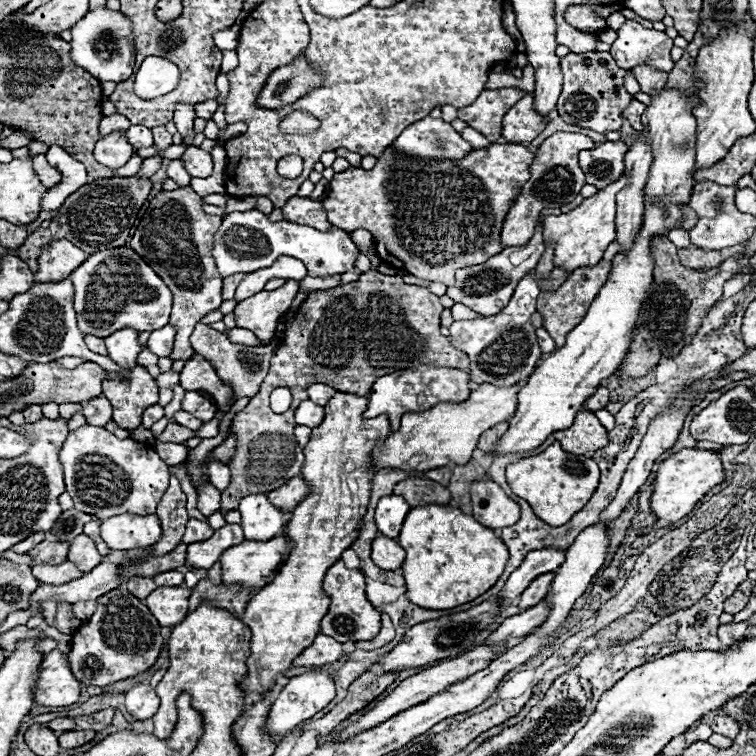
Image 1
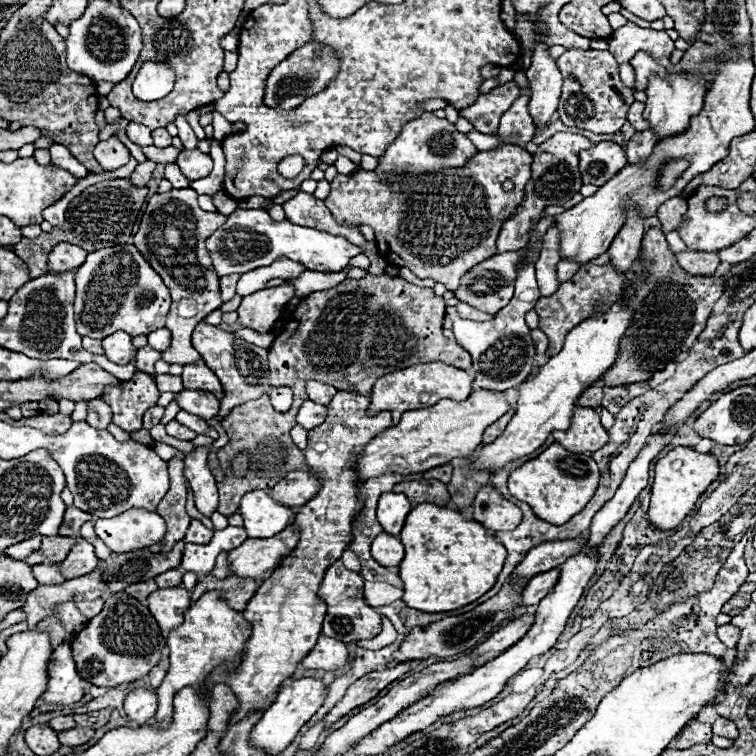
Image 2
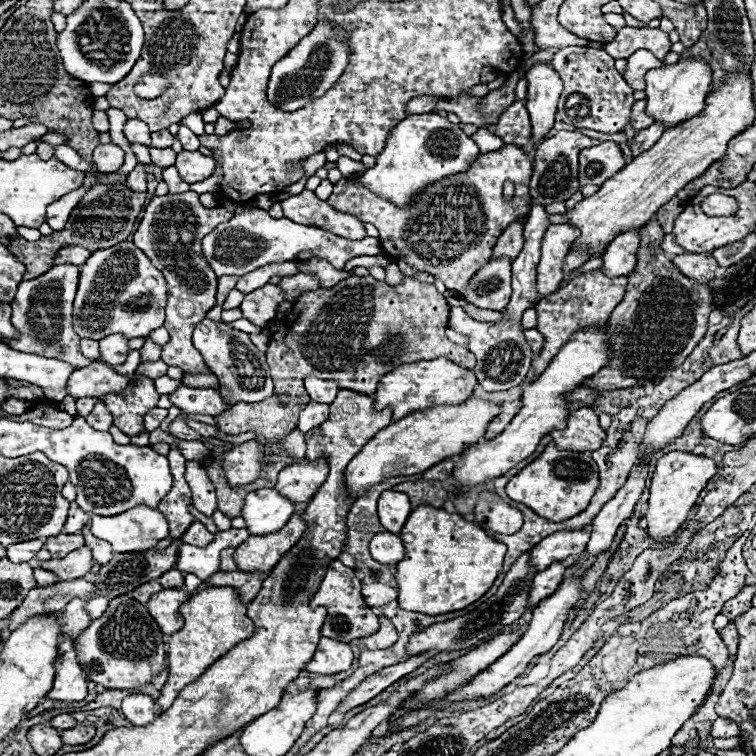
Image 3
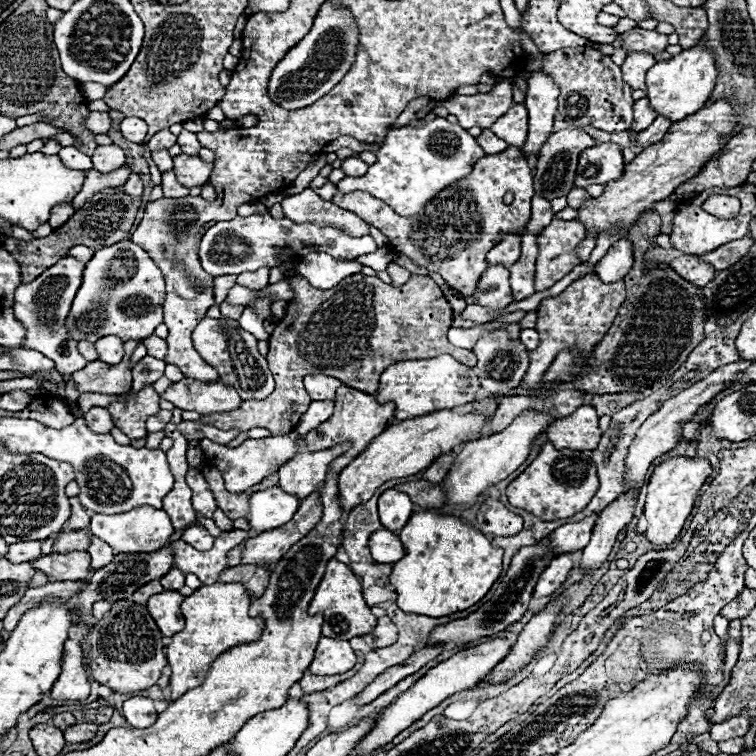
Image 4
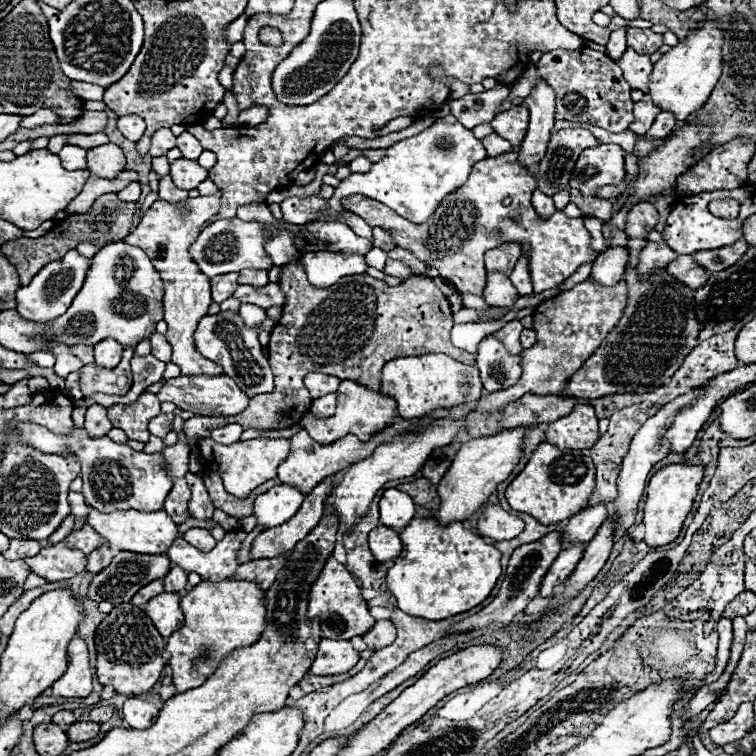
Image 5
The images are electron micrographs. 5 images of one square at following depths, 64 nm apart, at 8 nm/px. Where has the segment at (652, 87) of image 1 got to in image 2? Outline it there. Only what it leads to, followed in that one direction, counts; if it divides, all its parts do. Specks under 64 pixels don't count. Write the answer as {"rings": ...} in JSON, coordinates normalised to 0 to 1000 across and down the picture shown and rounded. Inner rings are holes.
{"rings":[[[854,69],[841,71],[833,85],[841,95],[841,119],[854,119],[860,101],[881,101],[884,98],[884,93],[878,87],[870,87],[862,77],[857,77]]]}

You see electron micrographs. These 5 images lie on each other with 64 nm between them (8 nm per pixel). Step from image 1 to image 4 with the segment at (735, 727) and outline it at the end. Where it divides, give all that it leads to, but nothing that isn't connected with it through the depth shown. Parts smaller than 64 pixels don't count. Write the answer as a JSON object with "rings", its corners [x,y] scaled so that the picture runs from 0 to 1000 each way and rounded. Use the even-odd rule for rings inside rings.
{"rings":[[[981,942],[976,950],[963,950],[963,952],[955,952],[955,955],[942,958],[939,971],[942,971],[942,979],[952,981],[952,979],[966,979],[966,976],[984,974],[989,968],[989,963],[992,963],[989,944]]]}

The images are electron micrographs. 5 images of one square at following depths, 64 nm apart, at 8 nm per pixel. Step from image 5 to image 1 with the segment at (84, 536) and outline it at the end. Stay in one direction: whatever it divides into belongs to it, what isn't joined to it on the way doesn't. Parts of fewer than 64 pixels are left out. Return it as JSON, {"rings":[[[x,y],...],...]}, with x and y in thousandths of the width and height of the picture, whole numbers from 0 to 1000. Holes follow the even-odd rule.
{"rings":[[[58,714],[50,722],[45,722],[42,728],[37,728],[34,733],[42,738],[42,749],[53,749],[53,746],[63,746],[63,749],[74,749],[87,743],[87,733],[90,733],[90,717],[66,717]]]}

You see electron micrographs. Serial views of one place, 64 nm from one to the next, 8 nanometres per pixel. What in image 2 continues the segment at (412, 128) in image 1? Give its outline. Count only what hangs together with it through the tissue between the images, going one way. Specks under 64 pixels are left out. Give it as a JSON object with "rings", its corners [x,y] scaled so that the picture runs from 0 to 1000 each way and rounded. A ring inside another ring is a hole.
{"rings":[[[561,148],[556,156],[534,164],[526,183],[513,193],[511,204],[503,209],[497,228],[503,233],[529,233],[529,230],[566,230],[593,220],[614,220],[619,209],[630,204],[627,190],[616,177],[606,175],[601,164],[587,156],[577,156],[571,148]]]}

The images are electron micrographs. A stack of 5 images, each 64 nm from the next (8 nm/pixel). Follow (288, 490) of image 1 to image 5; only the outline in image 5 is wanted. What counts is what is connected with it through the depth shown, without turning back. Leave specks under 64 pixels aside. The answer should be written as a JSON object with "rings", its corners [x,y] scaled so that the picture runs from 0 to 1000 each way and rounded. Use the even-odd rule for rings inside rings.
{"rings":[[[526,556],[524,561],[516,561],[511,569],[495,574],[487,585],[476,585],[471,577],[460,577],[460,579],[450,579],[450,582],[444,582],[439,587],[431,587],[431,590],[423,590],[421,585],[410,582],[410,577],[405,574],[405,569],[397,569],[394,574],[389,574],[384,579],[386,593],[384,593],[381,606],[368,616],[368,632],[370,632],[373,640],[384,640],[389,646],[394,643],[397,651],[410,653],[410,648],[421,638],[426,638],[431,630],[455,622],[458,616],[474,611],[474,606],[484,606],[484,601],[489,601],[489,595],[495,595],[495,590],[500,590],[500,585],[511,585],[519,577],[529,574],[532,569],[545,569],[545,566],[550,566],[550,556]]]}

